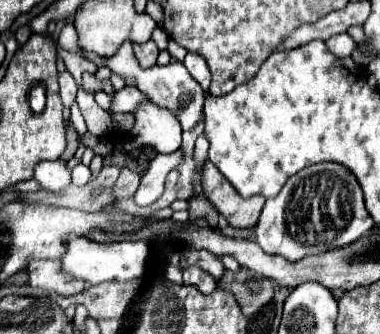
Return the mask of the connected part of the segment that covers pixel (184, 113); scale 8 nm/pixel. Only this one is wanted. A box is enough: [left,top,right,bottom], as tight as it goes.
[57,23,207,131]

